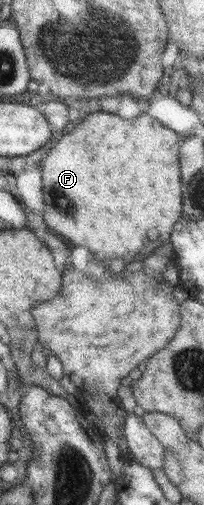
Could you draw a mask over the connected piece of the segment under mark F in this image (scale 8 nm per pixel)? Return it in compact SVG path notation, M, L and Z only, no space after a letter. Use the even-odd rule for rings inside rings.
M101 110L92 113L87 112L87 115L83 119L81 118L80 123L75 125L75 128L69 133L63 135L41 160L40 170L43 174L42 186L45 206L42 219L51 230L60 234L71 246L83 246L87 248L89 252L95 254L98 261L108 262L112 258L120 258L125 263L136 260L137 258L143 260L144 257L149 256L158 246L168 242L173 225L182 216L183 182L180 180L180 166L178 163L180 141L181 137L174 130L165 128L165 126L159 124L157 120L153 120L147 114L141 114L139 118L127 122L127 120L115 116L113 113L107 113Z

